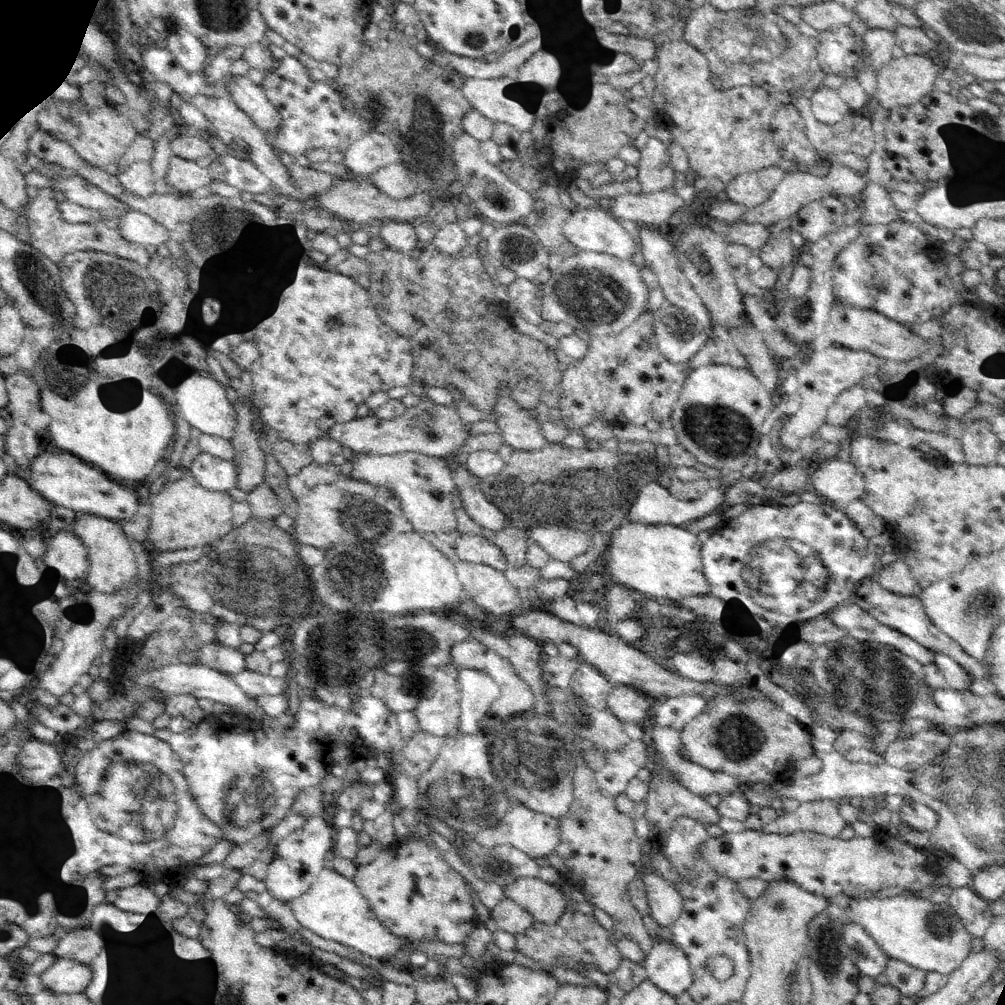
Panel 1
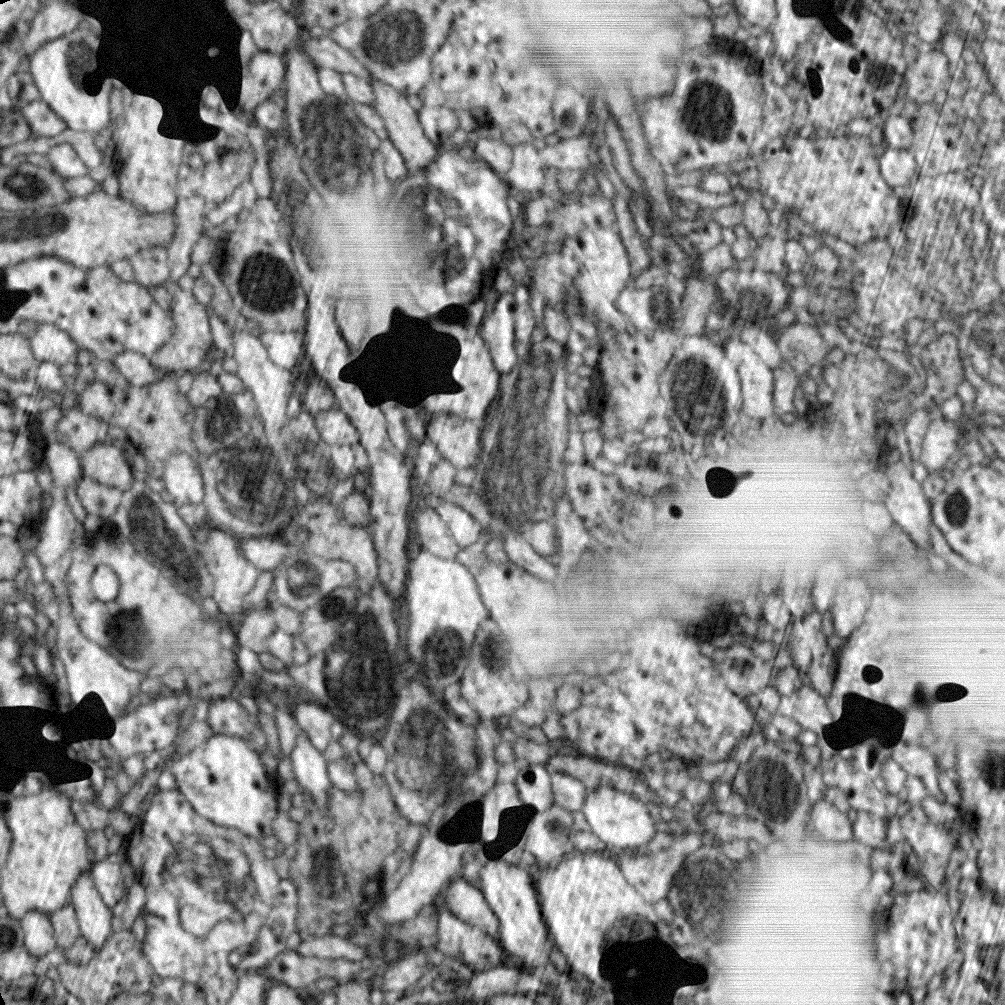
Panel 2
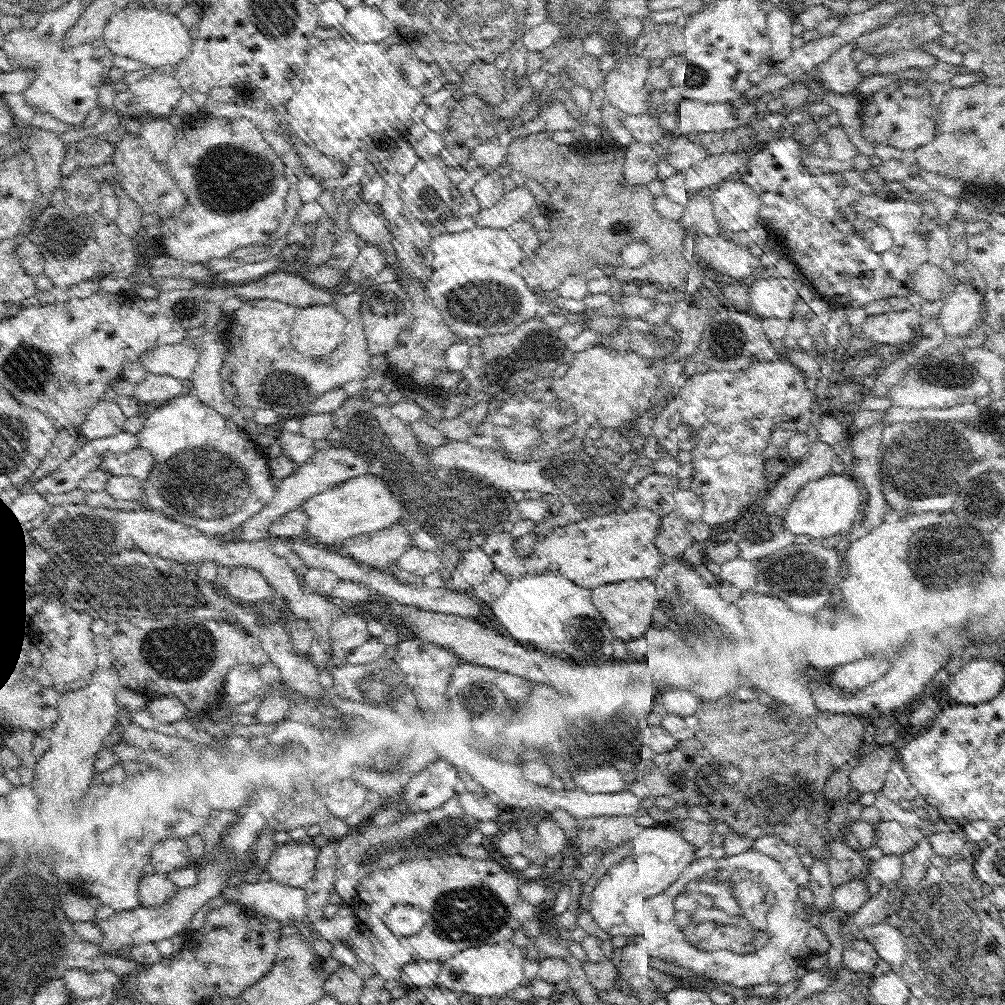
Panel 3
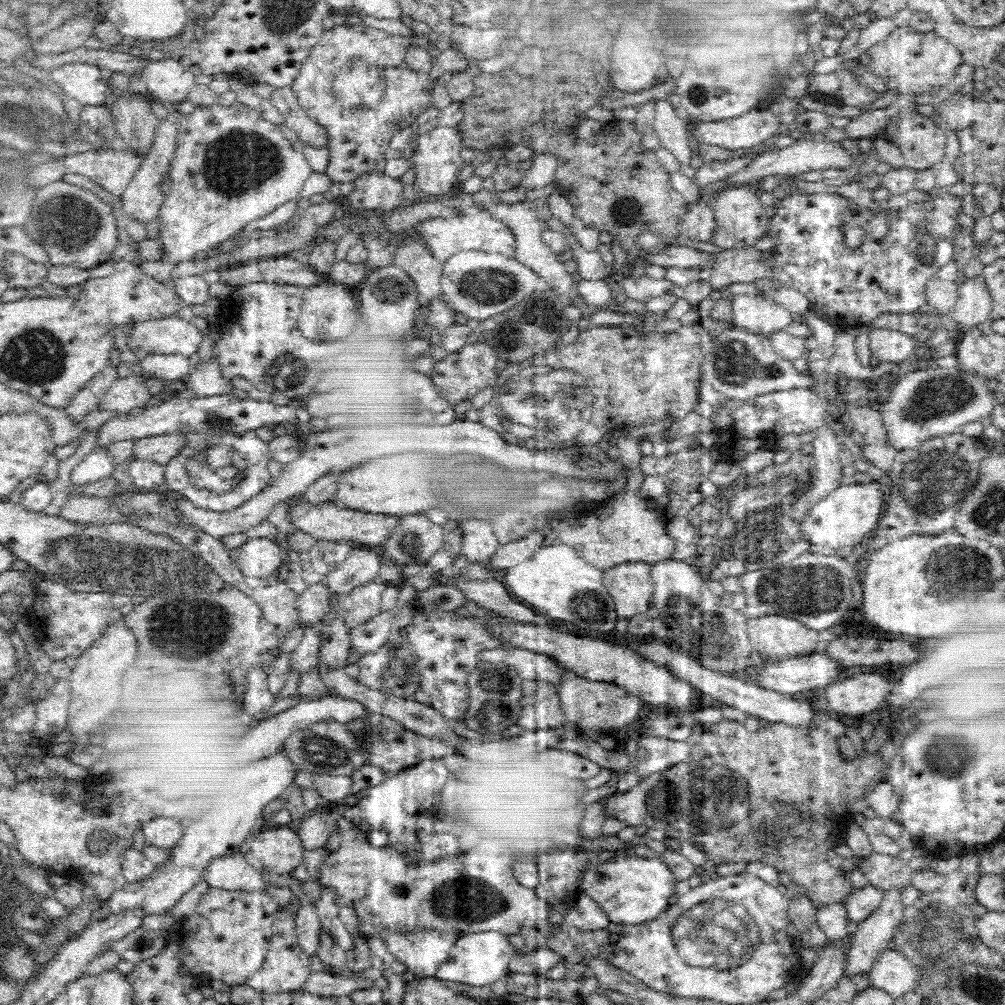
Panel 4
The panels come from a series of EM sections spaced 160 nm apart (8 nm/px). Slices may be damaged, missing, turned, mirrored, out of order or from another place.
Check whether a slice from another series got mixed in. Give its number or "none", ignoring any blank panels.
none

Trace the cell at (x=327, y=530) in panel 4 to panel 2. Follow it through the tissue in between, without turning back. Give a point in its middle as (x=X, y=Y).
(x=456, y=439)

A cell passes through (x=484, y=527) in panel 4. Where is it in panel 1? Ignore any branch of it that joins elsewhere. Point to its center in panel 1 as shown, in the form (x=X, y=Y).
(x=471, y=549)

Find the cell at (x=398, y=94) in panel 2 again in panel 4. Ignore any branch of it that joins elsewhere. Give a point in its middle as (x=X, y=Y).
(x=162, y=448)

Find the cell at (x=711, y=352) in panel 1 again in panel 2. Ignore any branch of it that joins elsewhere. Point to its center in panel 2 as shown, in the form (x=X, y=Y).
(x=637, y=256)

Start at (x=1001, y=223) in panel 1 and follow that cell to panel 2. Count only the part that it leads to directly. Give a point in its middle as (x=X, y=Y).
(x=757, y=2)

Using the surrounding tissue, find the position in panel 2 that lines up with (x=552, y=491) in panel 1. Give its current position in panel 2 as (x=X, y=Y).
(x=521, y=464)

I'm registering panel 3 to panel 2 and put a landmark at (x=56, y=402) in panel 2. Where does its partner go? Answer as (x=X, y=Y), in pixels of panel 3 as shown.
(x=221, y=885)

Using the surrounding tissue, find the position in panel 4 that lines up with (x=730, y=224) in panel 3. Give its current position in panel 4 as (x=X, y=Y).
(x=739, y=240)

